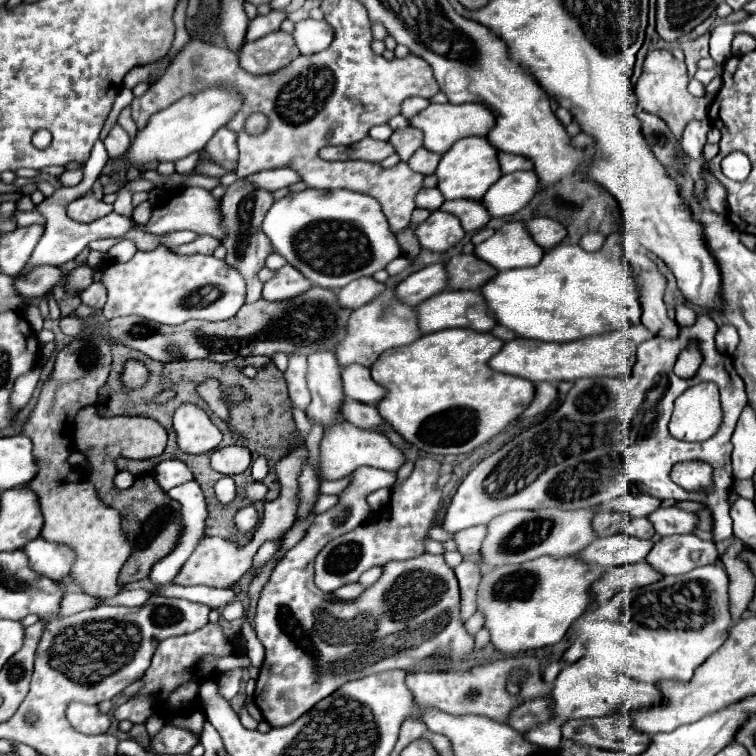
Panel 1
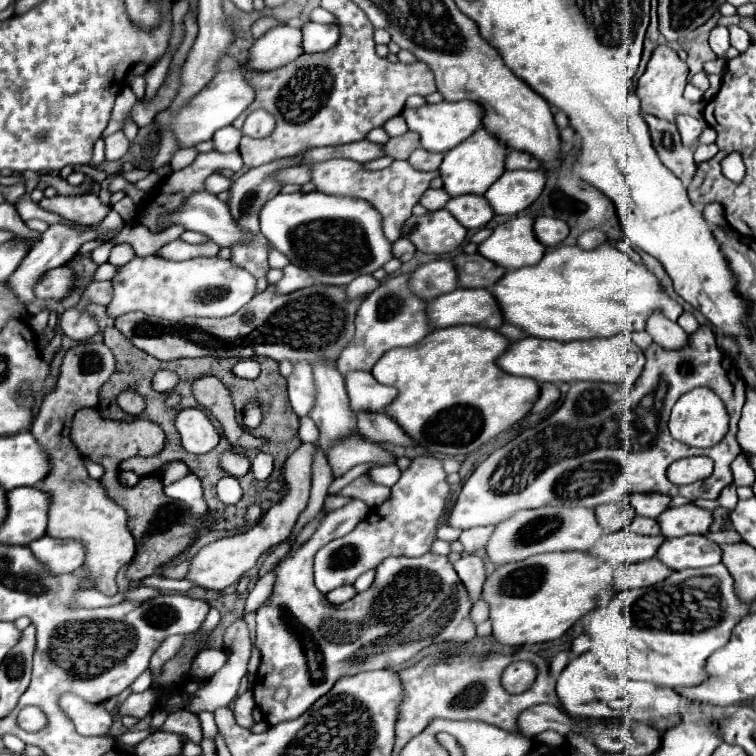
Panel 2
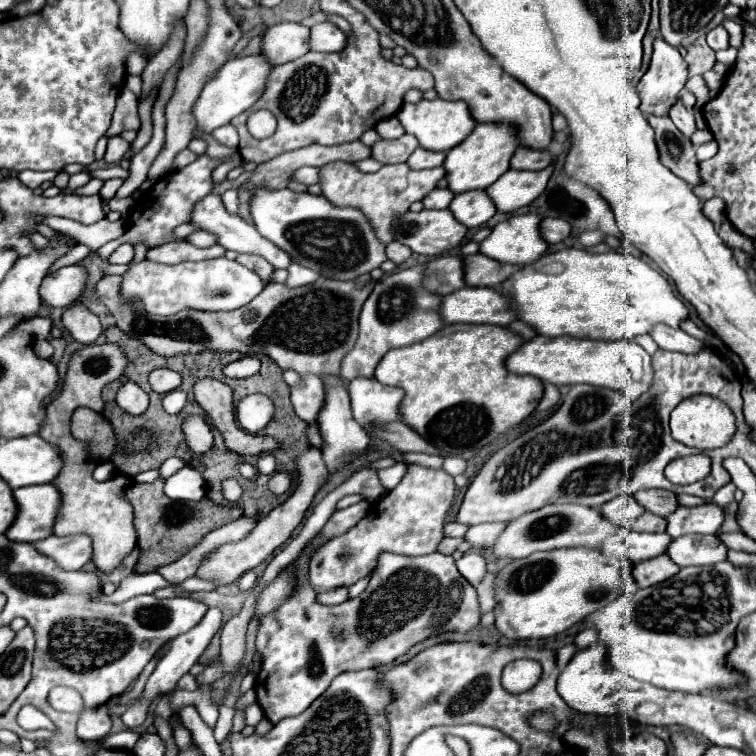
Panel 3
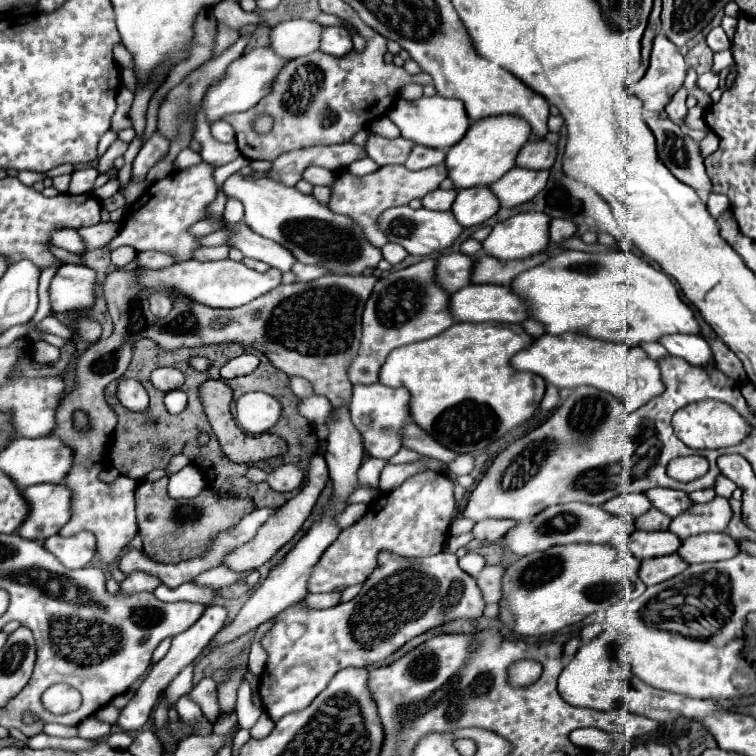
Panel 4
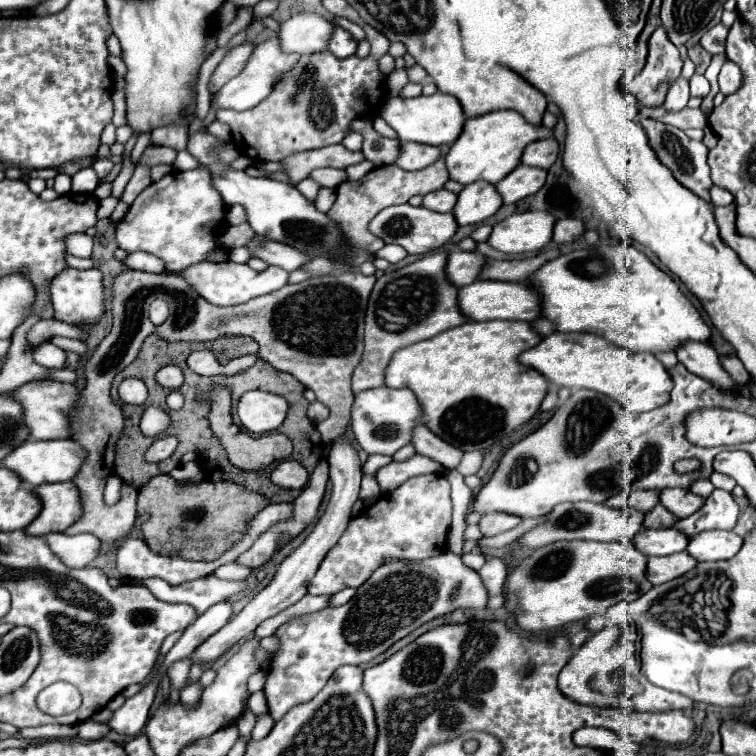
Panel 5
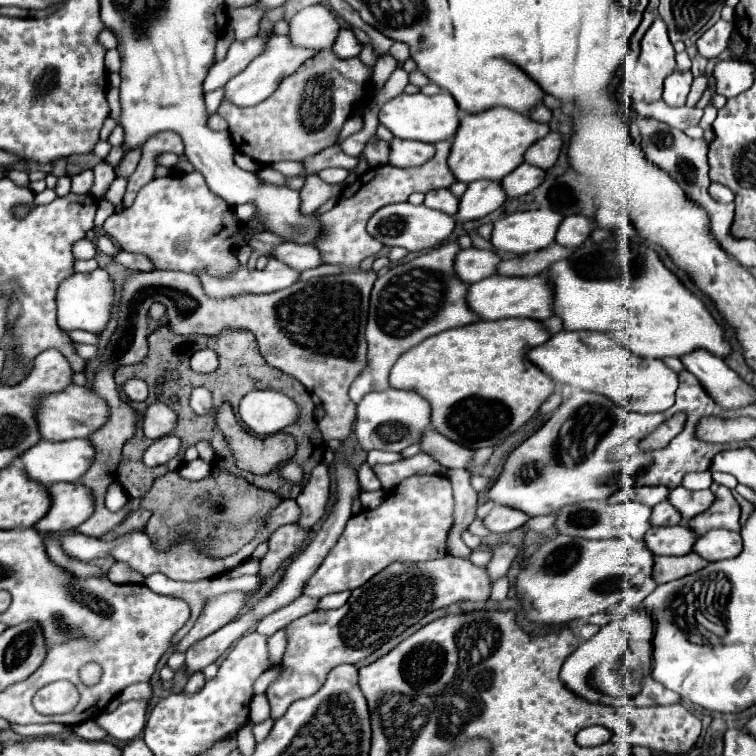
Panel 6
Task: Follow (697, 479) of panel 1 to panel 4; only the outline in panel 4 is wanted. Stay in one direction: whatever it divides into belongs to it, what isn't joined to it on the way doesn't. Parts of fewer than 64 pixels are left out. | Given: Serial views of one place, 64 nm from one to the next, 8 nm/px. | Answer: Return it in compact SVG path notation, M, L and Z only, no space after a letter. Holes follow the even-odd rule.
M698 454L676 458L668 464L668 476L672 476L678 482L692 482L704 476L704 472L708 472L708 460Z

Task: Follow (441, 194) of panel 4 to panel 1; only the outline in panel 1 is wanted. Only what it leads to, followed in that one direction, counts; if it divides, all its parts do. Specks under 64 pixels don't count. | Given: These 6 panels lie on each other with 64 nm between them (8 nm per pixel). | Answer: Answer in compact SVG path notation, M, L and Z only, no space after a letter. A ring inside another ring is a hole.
M422 188L422 190L416 194L414 202L416 202L418 208L426 208L426 210L434 212L434 210L440 208L440 204L444 202L444 198L440 196L440 190L438 190L438 188Z

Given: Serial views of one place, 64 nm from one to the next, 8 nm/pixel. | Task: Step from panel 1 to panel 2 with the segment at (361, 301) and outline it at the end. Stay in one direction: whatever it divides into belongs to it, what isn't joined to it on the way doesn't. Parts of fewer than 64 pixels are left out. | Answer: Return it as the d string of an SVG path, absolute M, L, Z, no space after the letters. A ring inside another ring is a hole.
M358 276L356 280L352 280L346 288L348 288L348 296L368 296L376 290L376 286L380 286L380 282L372 276Z

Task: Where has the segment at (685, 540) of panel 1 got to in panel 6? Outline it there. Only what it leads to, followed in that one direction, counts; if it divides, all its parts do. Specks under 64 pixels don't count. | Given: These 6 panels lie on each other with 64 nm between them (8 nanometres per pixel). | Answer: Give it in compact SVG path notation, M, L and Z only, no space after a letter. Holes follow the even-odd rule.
M712 530L712 532L706 532L704 536L698 536L692 548L698 556L704 556L704 560L708 562L726 560L742 552L742 538L740 538L740 532Z

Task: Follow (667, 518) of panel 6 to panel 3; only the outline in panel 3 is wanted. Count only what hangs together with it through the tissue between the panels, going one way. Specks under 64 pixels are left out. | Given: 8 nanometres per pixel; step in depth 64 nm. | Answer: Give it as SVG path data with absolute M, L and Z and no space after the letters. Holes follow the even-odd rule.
M644 512L640 518L634 520L632 530L636 530L636 532L664 532L666 530L666 520L660 518L660 516Z

